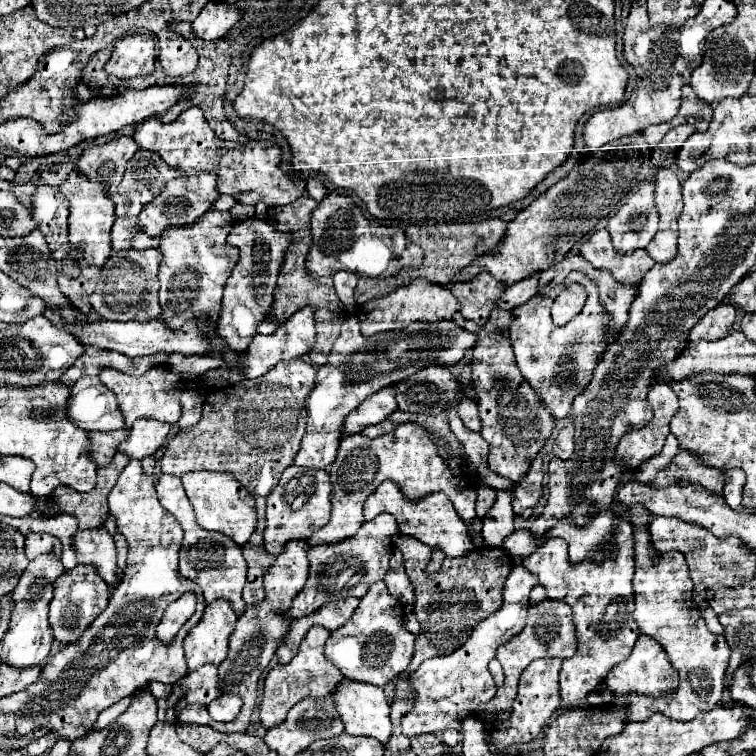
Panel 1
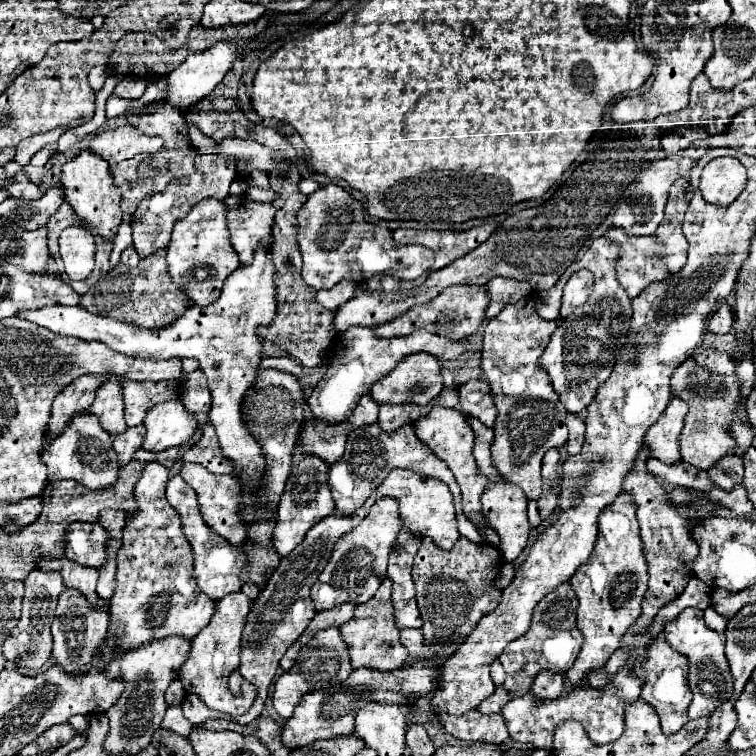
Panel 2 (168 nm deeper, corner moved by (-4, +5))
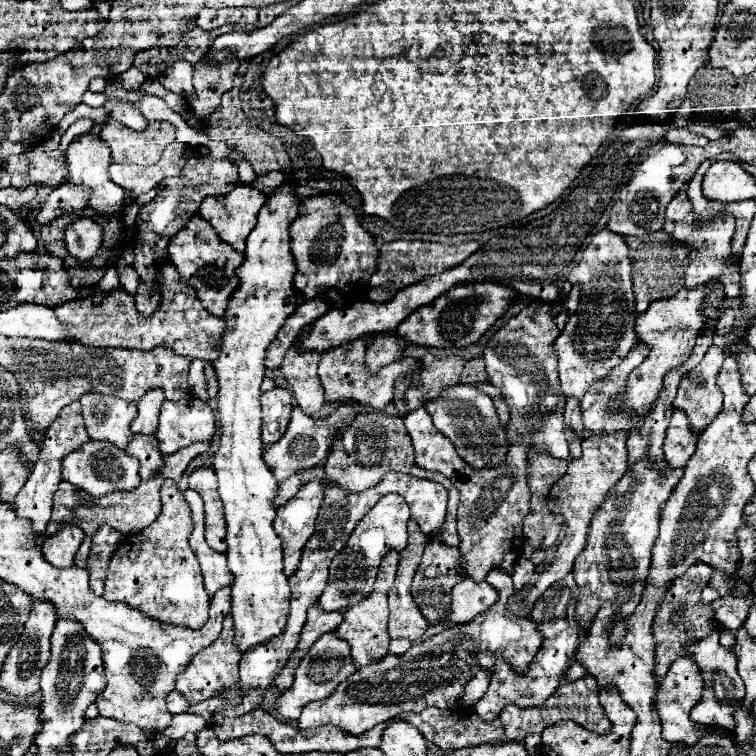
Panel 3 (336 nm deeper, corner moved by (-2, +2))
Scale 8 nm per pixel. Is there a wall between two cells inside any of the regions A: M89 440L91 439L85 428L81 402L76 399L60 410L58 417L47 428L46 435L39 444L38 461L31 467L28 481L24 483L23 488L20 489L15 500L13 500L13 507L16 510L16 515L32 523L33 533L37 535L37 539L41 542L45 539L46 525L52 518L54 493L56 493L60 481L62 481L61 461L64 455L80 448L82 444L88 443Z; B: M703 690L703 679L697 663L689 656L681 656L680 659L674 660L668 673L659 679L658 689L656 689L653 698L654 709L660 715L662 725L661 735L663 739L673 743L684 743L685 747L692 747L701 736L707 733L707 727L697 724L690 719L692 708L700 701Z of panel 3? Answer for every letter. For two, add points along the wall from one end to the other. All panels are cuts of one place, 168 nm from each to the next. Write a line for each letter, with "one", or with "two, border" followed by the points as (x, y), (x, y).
A: one
B: one

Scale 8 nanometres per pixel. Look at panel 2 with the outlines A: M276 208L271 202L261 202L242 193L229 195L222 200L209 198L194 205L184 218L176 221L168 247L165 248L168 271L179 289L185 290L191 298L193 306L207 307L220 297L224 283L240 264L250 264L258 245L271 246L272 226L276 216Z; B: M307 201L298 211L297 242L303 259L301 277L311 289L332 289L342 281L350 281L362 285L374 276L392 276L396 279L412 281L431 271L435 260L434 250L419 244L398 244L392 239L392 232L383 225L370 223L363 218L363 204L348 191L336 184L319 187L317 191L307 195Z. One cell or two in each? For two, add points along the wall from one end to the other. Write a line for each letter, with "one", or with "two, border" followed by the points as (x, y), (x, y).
A: two, border (222, 200), (221, 202), (225, 206), (225, 222), (229, 243), (241, 263)
B: one

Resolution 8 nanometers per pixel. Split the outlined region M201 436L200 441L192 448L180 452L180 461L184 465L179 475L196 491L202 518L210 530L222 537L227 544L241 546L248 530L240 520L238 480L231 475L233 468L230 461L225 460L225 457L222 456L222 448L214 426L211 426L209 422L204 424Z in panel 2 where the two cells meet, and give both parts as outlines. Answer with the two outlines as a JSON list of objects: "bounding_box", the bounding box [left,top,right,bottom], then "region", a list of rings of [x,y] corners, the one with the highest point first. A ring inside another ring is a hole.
[{"bounding_box":[180,422,233,475],"region":[[[209,422],[203,425],[202,437],[192,448],[180,452],[180,461],[202,465],[213,474],[230,475],[233,472],[231,463],[222,456],[218,436]]]},{"bounding_box":[180,463,247,546],"region":[[[183,463],[180,476],[188,482],[197,493],[202,518],[213,533],[222,537],[229,545],[241,546],[246,538],[247,528],[240,520],[238,510],[240,502],[240,487],[238,480],[231,474],[213,474],[202,465]]]}]

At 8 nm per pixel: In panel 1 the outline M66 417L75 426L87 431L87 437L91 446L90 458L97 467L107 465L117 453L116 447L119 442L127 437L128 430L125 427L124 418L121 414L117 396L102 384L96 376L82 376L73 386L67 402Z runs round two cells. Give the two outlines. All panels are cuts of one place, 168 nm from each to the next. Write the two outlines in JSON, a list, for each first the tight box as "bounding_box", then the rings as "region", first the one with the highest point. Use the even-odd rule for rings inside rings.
[{"bounding_box":[66,376,125,431],"region":[[[82,376],[73,386],[66,417],[85,431],[112,431],[125,428],[117,396],[96,376]]]},{"bounding_box":[87,428,127,467],"region":[[[127,428],[112,431],[87,431],[87,437],[91,446],[90,458],[97,467],[107,465],[117,453],[119,442],[127,437]]]}]

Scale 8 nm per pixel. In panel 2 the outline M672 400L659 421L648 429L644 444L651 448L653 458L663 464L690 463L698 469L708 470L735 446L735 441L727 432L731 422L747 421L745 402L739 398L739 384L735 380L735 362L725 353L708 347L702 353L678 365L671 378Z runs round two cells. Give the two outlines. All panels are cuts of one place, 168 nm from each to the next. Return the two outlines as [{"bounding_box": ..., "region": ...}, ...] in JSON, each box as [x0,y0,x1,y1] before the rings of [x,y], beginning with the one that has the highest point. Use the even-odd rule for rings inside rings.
[{"bounding_box":[671,347,749,470],"region":[[[708,347],[702,353],[696,351],[693,357],[674,370],[671,392],[673,397],[679,397],[689,408],[679,441],[683,462],[690,463],[698,469],[708,470],[709,466],[735,446],[730,432],[727,432],[728,424],[731,422],[749,424],[745,402],[739,398],[739,384],[738,380],[735,380],[735,362],[728,353],[715,348]]]},{"bounding_box":[644,397,688,464],"region":[[[673,397],[659,421],[646,432],[644,444],[651,448],[653,458],[663,464],[683,462],[679,441],[688,410],[688,404]]]}]

